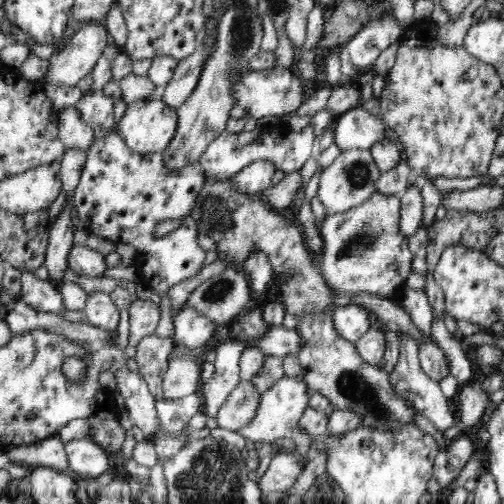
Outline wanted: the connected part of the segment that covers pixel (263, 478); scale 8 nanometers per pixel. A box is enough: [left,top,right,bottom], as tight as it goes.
[258,452,303,494]

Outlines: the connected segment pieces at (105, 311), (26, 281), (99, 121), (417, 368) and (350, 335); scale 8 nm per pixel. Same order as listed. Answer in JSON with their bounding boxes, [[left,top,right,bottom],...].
[[84,293,120,332],[21,272,66,312],[74,90,116,139],[390,333,453,431],[332,306,373,342]]

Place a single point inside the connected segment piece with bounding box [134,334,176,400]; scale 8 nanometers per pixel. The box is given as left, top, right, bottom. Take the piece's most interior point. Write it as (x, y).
(152, 353)

